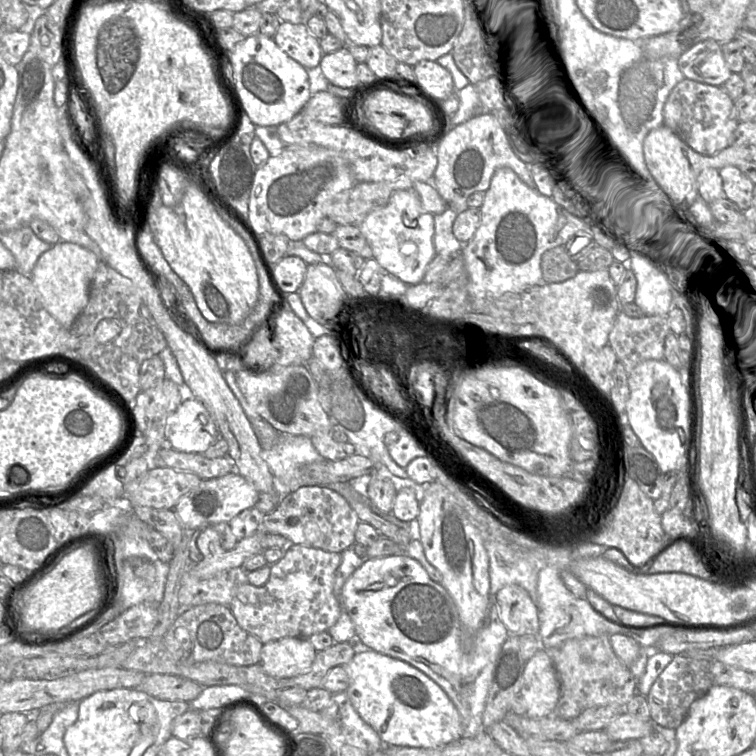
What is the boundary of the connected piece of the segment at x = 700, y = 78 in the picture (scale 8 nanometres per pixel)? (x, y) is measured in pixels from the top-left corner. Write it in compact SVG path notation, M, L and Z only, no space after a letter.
M714 40L694 44L678 58L678 67L686 79L717 87L732 74L721 45Z

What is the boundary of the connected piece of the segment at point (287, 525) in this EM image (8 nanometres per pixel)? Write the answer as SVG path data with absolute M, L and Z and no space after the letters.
M303 486L288 493L276 509L263 516L263 531L286 537L292 544L342 553L355 544L355 531L360 522L349 502L326 486Z

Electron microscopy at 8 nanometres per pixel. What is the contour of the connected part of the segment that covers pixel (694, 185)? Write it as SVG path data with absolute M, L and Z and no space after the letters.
M665 125L652 130L644 140L644 154L653 175L665 191L681 221L683 209L700 196L700 173L708 167L738 167L750 161L750 147L728 146L719 153L708 156L698 153Z

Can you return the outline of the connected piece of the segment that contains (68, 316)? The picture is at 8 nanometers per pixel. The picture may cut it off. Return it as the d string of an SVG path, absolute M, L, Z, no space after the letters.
M62 241L39 258L31 274L33 284L45 309L62 326L71 327L86 307L98 265L98 257L92 251Z

